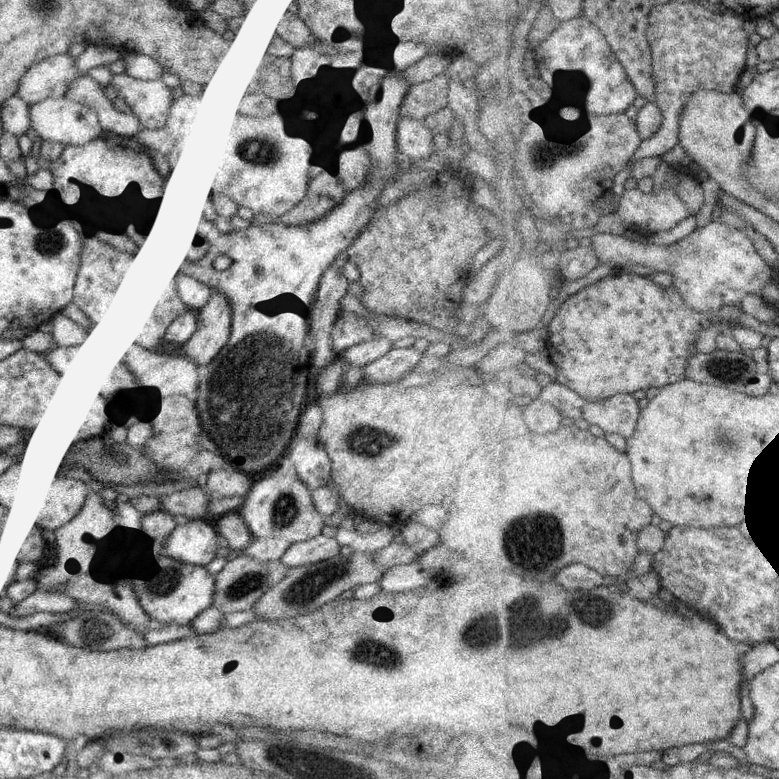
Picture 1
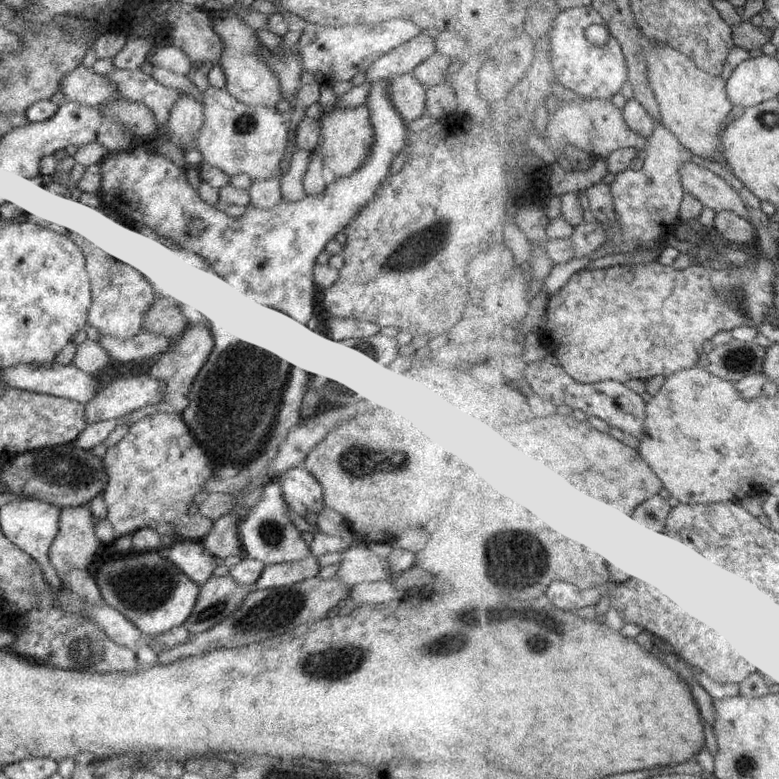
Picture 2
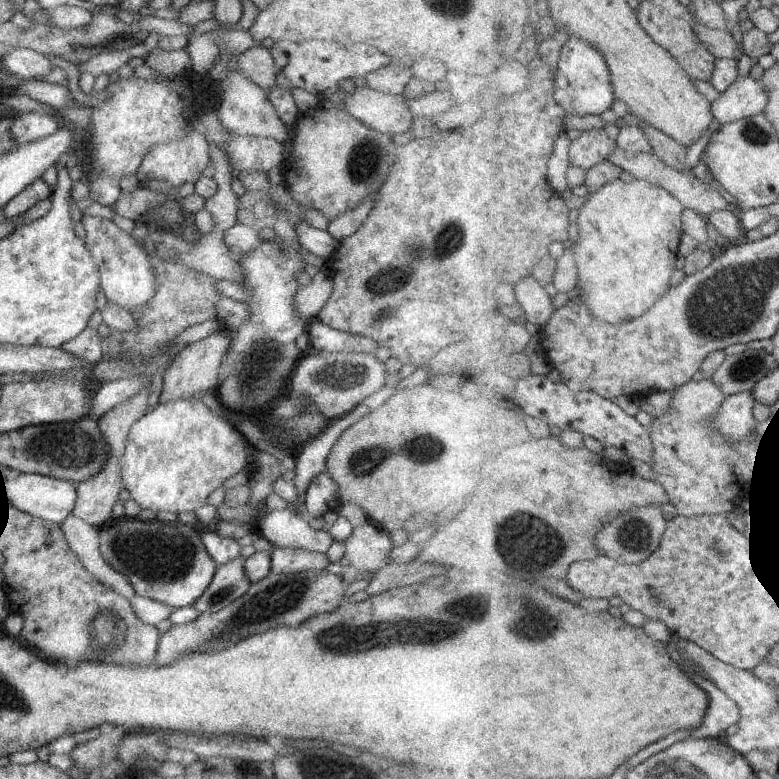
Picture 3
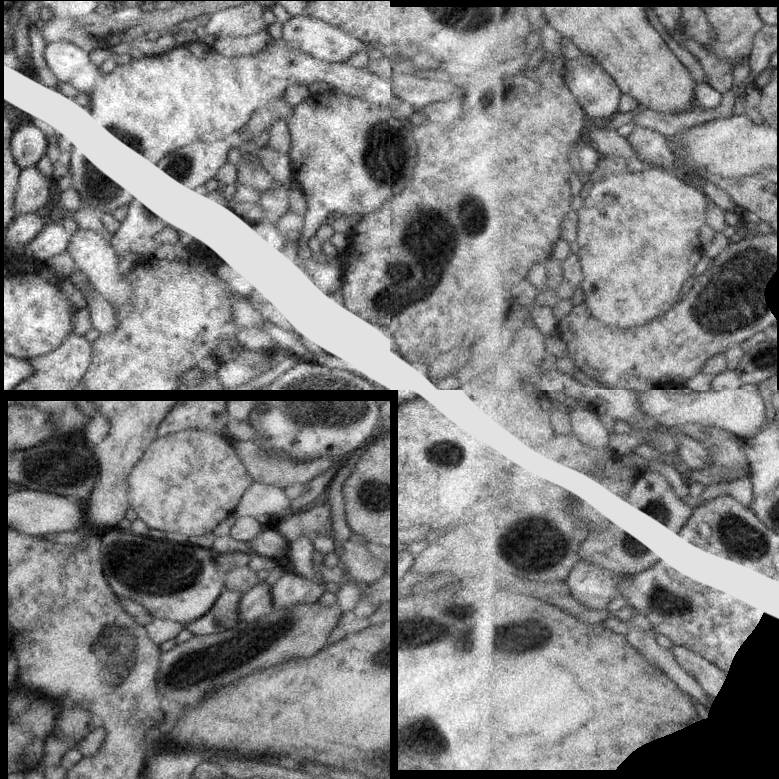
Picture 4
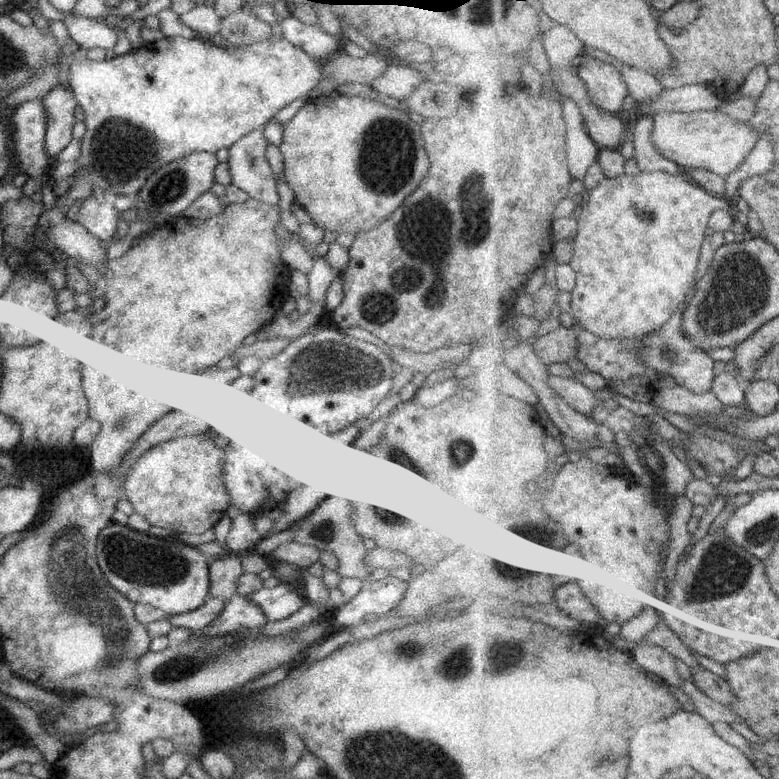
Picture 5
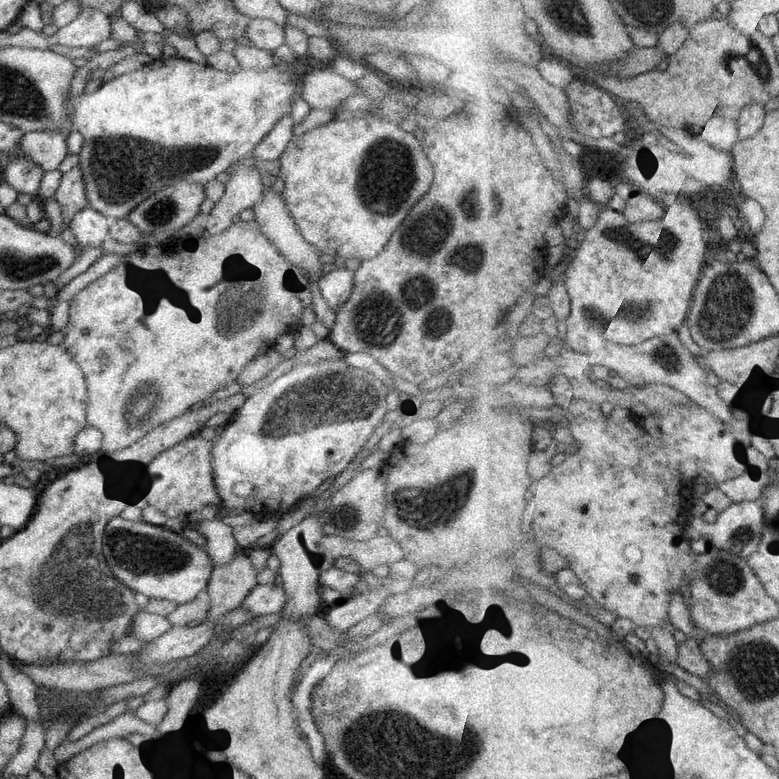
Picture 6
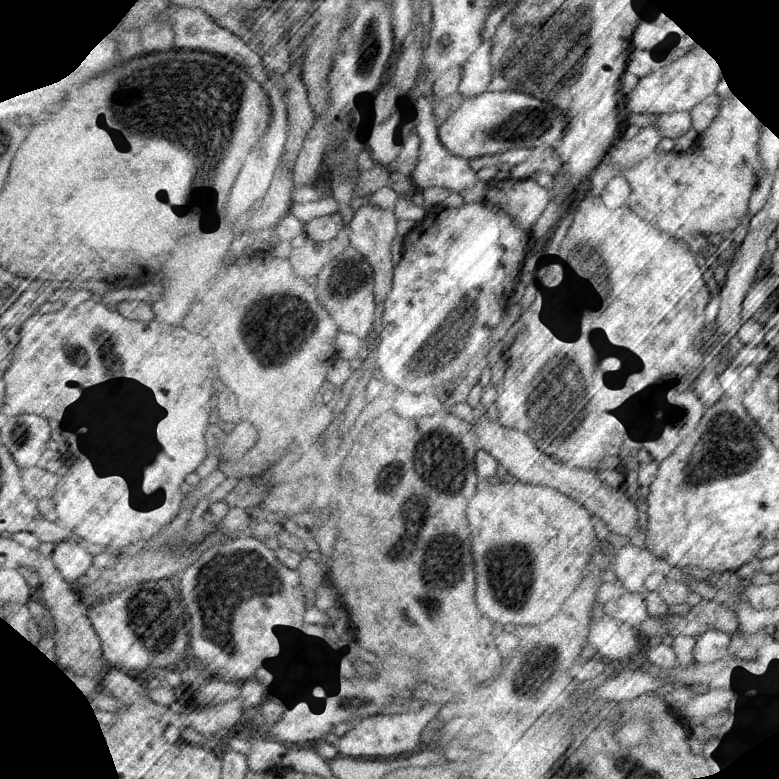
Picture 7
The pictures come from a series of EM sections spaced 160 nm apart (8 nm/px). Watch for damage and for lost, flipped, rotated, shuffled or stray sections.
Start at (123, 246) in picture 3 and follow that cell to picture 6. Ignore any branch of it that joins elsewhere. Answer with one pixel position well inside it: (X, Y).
(90, 229)

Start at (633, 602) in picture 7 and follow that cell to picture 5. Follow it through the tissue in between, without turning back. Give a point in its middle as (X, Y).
(338, 68)

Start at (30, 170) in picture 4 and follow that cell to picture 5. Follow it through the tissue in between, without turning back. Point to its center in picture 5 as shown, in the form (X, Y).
(59, 104)

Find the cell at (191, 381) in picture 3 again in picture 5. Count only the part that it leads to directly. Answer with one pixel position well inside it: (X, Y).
(62, 627)

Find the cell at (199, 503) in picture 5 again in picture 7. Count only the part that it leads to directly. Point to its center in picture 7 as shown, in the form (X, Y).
(525, 200)

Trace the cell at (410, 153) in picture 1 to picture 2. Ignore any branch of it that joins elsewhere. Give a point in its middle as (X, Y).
(407, 95)

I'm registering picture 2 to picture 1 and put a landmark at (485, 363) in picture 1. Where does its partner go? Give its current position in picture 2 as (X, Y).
(475, 343)

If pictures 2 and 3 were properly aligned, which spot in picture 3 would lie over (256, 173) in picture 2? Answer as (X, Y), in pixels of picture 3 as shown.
(245, 191)

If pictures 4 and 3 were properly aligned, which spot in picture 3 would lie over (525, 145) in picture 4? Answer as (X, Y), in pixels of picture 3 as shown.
(518, 154)

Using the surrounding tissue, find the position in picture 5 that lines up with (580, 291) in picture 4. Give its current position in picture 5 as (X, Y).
(574, 293)

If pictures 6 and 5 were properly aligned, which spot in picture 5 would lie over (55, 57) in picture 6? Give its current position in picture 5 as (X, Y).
(64, 34)

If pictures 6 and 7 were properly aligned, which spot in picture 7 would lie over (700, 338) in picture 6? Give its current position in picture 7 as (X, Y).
(155, 593)

